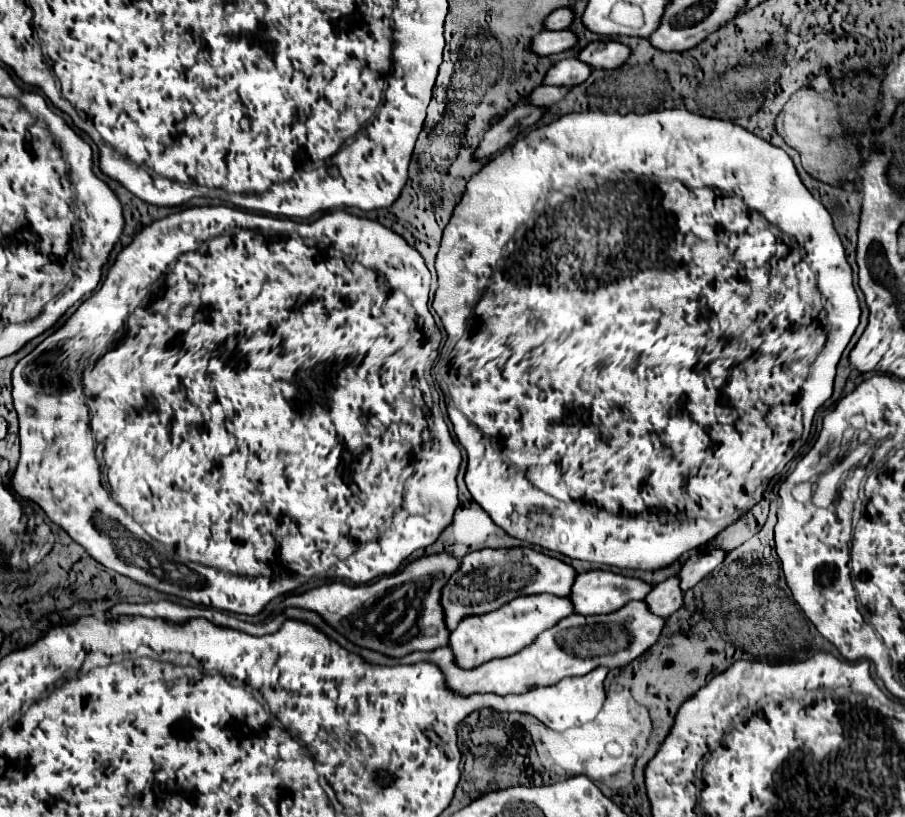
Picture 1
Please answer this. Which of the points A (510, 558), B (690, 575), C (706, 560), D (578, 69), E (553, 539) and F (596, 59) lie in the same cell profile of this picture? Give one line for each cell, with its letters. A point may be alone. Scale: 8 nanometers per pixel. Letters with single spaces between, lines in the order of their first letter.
A
B C
D
E
F

